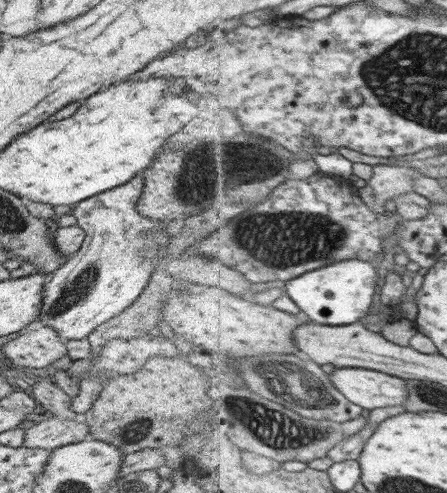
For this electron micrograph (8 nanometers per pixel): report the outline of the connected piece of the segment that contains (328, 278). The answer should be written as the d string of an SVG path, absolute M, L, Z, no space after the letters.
M359 259L335 262L327 267L307 272L285 284L284 291L303 310L310 321L329 326L359 323L361 318L374 316L371 311L379 278L383 272L369 261Z

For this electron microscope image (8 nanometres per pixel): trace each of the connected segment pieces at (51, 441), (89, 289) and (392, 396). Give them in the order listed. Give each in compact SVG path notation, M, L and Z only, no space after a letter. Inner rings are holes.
M49 417L24 427L23 448L51 450L90 438L88 426L81 418Z
M137 173L128 181L118 187L103 191L100 194L75 203L69 213L76 220L76 225L85 232L82 246L67 261L55 270L47 282L42 286L43 298L39 308L39 320L37 325L45 325L52 328L56 335L67 340L81 340L86 338L96 326L105 322L130 307L142 294L143 290L151 288L150 276L156 266L152 264L156 256L165 252L168 240L171 237L167 233L167 221L153 218L143 218L134 209L137 199L141 194L142 175ZM147 248L148 251L155 250L155 253L143 260L140 252Z
M336 368L329 378L351 402L369 411L408 402L407 382L397 376L366 368Z

